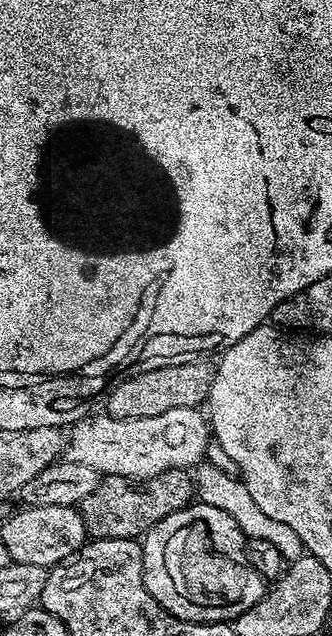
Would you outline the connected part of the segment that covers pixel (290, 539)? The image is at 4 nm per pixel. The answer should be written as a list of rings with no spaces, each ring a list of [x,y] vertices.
[[[205,459],[194,469],[194,493],[199,504],[218,507],[218,511],[226,511],[226,515],[230,515],[230,519],[234,519],[234,523],[238,523],[245,538],[267,539],[269,543],[274,543],[274,547],[278,547],[278,551],[282,551],[285,562],[291,563],[298,560],[299,557],[305,556],[306,550],[302,539],[298,539],[298,535],[294,535],[294,531],[290,531],[290,527],[286,527],[286,523],[277,523],[274,519],[270,519],[270,515],[264,514],[258,508],[258,503],[254,503],[250,491],[246,491],[239,476],[233,475],[231,472],[228,474],[226,470],[211,465],[210,461]]]

